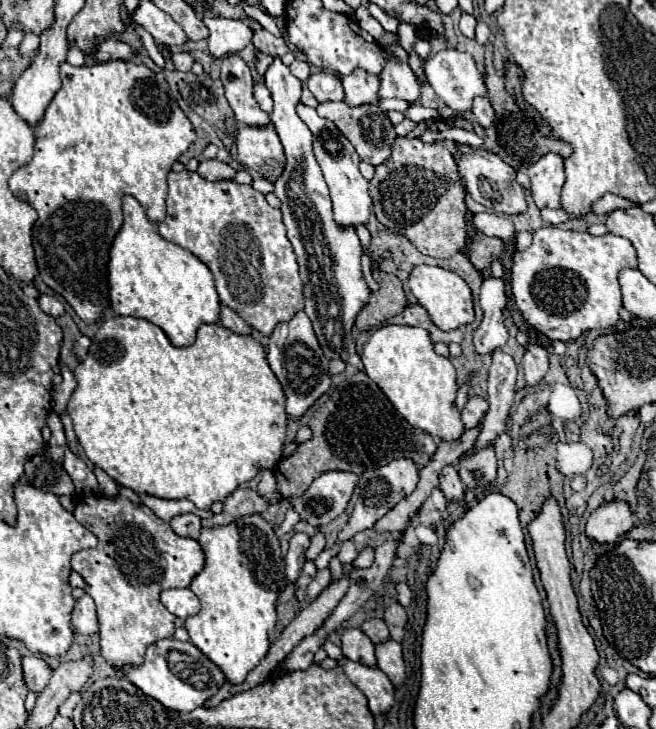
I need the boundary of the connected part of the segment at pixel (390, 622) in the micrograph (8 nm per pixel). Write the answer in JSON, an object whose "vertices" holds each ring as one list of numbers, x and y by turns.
{"vertices":[[394,601,394,603,390,603,390,605,388,605,388,609,384,611,384,621,386,621,388,629,390,629,392,639,402,641,406,619,408,619,408,615,406,615,404,607,402,607,398,601]]}

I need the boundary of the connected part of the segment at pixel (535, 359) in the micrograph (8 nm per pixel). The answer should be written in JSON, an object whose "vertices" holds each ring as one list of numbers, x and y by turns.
{"vertices":[[530,343,530,347,526,349,524,357,522,357,522,369,526,375,526,383,528,385,538,385,540,379,546,375,548,371,548,353,542,345,538,343]]}

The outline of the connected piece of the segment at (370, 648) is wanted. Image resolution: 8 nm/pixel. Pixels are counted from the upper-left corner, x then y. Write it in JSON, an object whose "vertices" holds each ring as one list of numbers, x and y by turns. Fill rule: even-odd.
{"vertices":[[346,629,342,633,342,653,344,657,364,663,364,665,376,665,374,657,374,643,364,635,362,629]]}

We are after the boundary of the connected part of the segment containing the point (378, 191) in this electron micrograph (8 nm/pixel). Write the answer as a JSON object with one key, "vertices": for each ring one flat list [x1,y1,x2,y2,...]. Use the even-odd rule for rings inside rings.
{"vertices":[[398,137,392,143,390,157,376,167,376,175,370,181,370,195,374,203,374,213,378,221,388,227,394,233,400,233,408,237,418,251,430,257,452,257,458,253,466,243,466,203,464,203,464,185,456,171,456,161,452,157,454,153,454,141,436,141,436,143,422,143,420,139,406,139]]}

